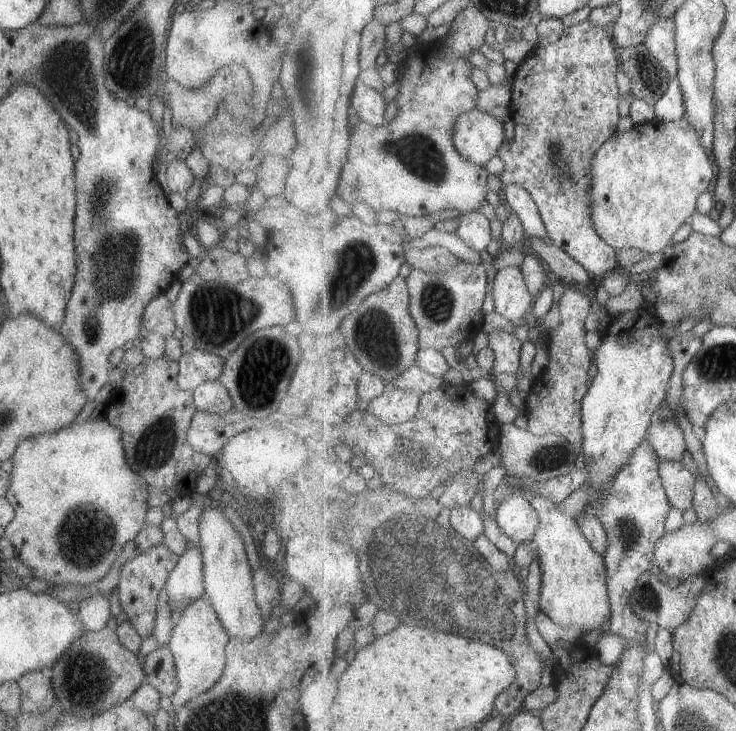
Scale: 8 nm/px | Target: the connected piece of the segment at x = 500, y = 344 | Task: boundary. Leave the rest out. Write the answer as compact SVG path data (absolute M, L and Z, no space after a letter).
M495 330L490 338L490 347L496 353L496 366L492 375L499 373L518 374L522 366L522 340L514 333L508 333L506 330Z

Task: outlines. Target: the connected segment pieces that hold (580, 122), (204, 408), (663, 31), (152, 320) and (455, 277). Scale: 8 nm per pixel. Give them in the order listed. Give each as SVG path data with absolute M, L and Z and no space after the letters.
M588 18L583 23L567 28L558 42L535 48L514 74L515 83L509 105L510 114L516 122L516 132L513 141L505 144L499 154L506 164L502 180L507 186L520 185L532 193L540 205L549 235L555 244L581 262L598 281L621 267L617 248L602 238L591 209L593 160L598 149L612 138L616 132L614 128L622 120L617 45L611 28L595 25Z
M208 381L193 390L194 404L198 411L227 415L234 410L233 400L220 381Z
M674 17L655 24L645 42L654 56L669 70L672 80L679 76L679 54L677 47L677 22Z
M162 293L146 307L142 325L148 331L170 337L174 334L174 330L177 327L173 314L173 303L166 297L166 293Z
M462 261L452 270L443 273L428 272L414 269L408 277L411 288L411 311L421 330L421 348L444 350L449 346L459 348L468 340L474 340L484 328L484 302L488 296L488 270L484 264L474 264Z

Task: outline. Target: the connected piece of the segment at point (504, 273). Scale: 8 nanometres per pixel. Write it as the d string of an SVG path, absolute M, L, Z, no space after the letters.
M512 265L498 272L492 291L495 310L514 324L539 307L539 300L531 293L522 267Z

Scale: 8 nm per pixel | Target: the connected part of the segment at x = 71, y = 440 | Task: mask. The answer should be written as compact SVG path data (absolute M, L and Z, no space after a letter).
M99 412L83 421L75 421L68 426L64 426L56 432L50 434L41 434L32 438L23 440L15 450L12 457L13 469L10 473L10 486L5 497L8 502L14 507L15 518L9 522L5 527L5 536L11 542L15 550L16 559L21 564L25 564L31 570L31 577L44 579L52 587L58 585L90 585L93 582L102 580L115 564L115 560L123 551L124 545L142 530L146 525L146 512L150 507L149 486L132 467L128 464L126 458L126 451L123 442L123 432L112 423L109 423L104 416Z

